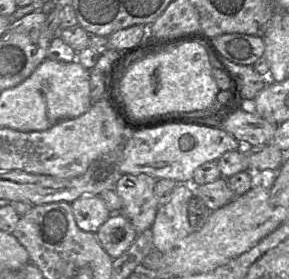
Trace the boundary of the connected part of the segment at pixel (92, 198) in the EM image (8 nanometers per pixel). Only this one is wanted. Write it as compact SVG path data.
M86 195L71 203L77 226L85 231L97 233L111 215L99 195Z

